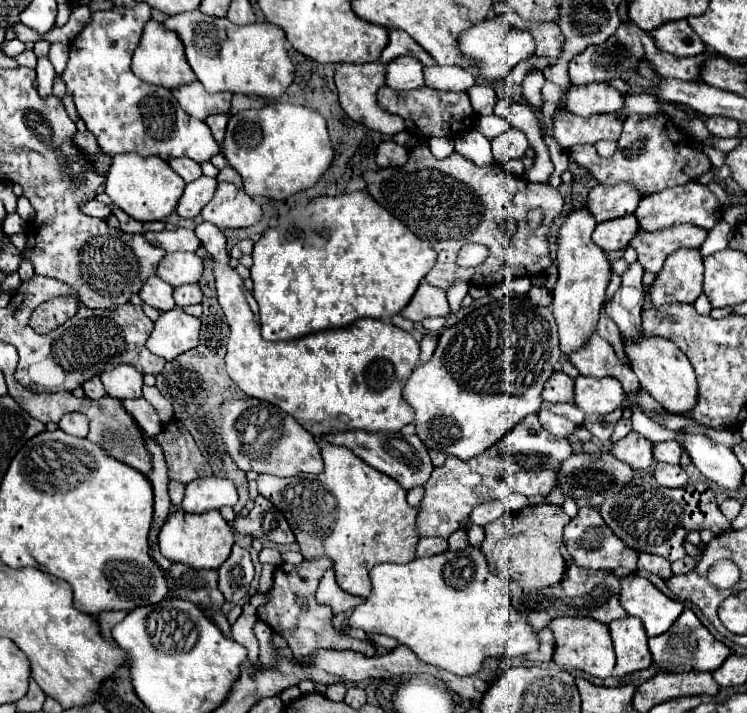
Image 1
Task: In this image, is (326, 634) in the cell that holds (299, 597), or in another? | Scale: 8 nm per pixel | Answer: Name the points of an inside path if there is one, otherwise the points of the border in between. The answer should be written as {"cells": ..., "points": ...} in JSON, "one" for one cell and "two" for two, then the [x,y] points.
{"cells":"one","points":[[305,617]]}

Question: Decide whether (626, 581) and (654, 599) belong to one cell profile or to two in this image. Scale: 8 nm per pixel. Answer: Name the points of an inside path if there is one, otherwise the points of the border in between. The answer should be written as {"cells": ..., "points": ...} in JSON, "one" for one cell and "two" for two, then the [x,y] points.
{"cells":"one","points":[[628,591]]}

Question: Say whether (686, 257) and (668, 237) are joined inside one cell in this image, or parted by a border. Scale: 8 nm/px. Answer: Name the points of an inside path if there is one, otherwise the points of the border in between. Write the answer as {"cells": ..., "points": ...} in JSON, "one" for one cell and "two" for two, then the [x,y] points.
{"cells":"two","points":[[656,275],[659,274],[659,272],[662,270],[665,260],[673,252],[676,252],[681,248],[700,248]]}

